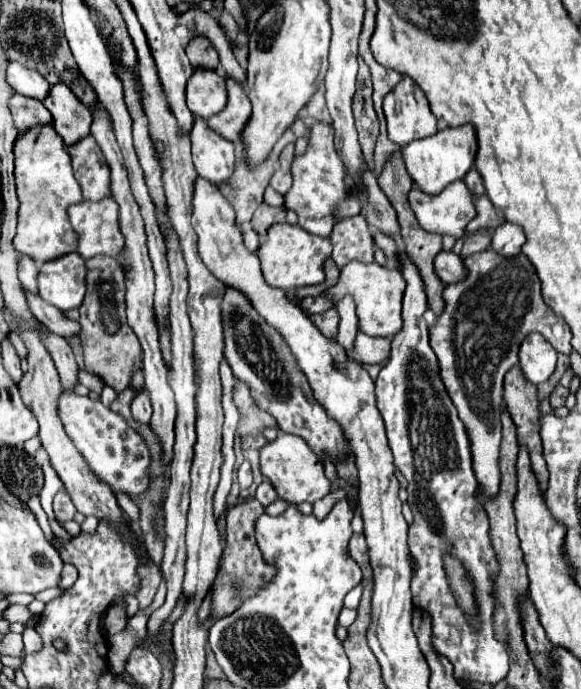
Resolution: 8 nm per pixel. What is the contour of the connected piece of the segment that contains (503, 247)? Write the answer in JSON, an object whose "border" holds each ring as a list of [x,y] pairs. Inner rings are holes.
{"border":[[[501,223],[495,233],[493,233],[493,239],[491,239],[491,247],[493,251],[497,251],[499,255],[505,255],[505,257],[513,257],[521,251],[521,245],[525,243],[525,233],[523,233],[523,227],[521,225],[515,225],[515,223]]]}

